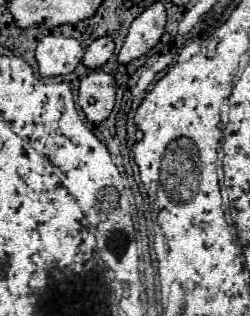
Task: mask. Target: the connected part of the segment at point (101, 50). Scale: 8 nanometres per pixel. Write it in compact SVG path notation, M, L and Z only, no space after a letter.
M101 37L101 39L95 39L89 47L87 47L87 51L85 51L85 57L83 57L83 65L87 67L87 69L99 69L99 67L103 67L107 61L109 61L109 57L113 55L113 39L111 37Z

